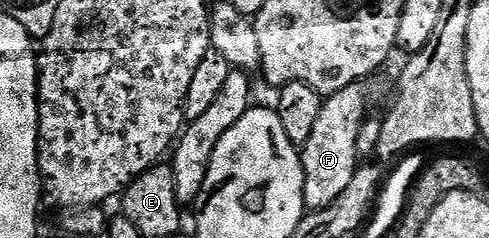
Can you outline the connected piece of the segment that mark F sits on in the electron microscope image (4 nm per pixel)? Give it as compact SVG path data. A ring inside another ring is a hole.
M364 79L345 87L345 91L337 91L332 97L324 100L321 116L313 127L313 135L301 146L303 159L303 204L308 210L325 209L334 203L338 196L349 187L357 170L357 135L363 122L368 120L367 108L375 101L379 89Z

